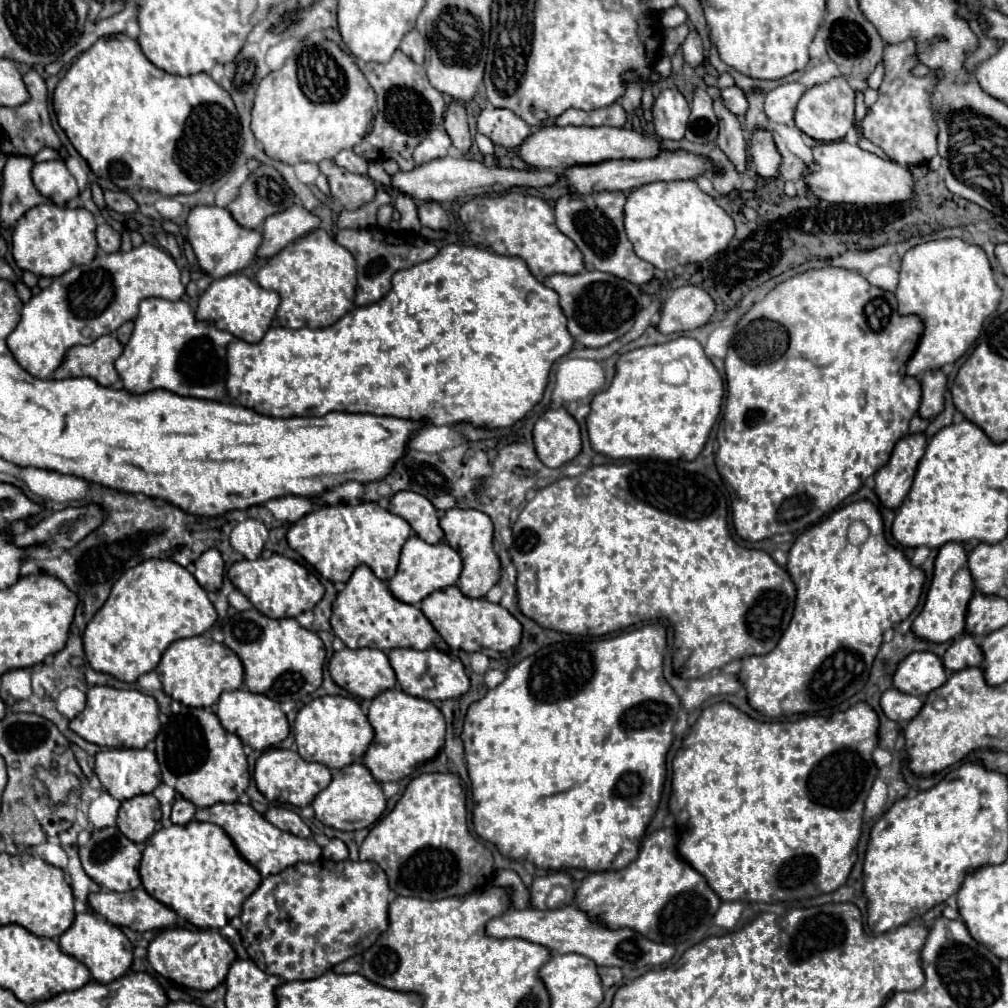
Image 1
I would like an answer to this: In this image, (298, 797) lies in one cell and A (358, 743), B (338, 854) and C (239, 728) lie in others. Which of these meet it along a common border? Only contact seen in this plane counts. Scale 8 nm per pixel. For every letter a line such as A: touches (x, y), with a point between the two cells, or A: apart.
A: touches (312, 761)
B: apart
C: touches (270, 748)

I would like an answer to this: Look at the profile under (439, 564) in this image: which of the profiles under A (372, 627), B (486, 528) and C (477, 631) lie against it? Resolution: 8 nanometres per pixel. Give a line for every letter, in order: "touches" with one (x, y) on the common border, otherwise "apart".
A: touches (399, 599)
B: touches (458, 555)
C: touches (437, 589)

